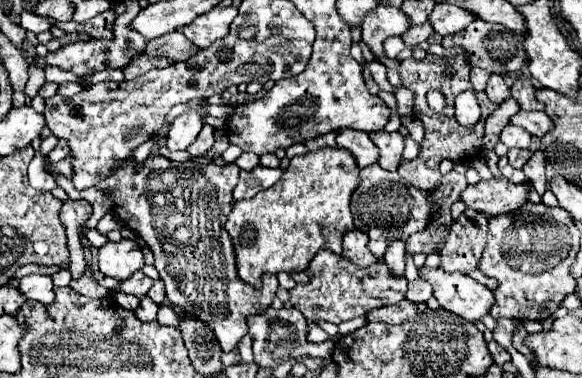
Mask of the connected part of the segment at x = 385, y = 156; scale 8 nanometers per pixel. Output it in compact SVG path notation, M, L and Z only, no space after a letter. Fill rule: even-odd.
M372 132L370 134L370 140L378 146L380 150L380 160L378 164L384 168L384 170L398 170L398 164L400 164L400 156L402 156L402 150L404 150L404 138L398 134L398 132Z

